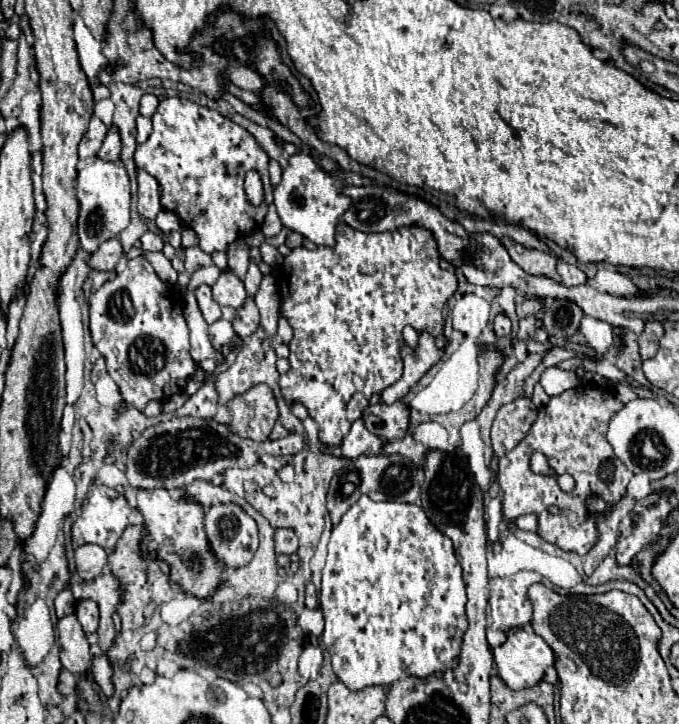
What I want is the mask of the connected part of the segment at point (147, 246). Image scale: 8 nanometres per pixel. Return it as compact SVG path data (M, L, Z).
M150 230L140 238L140 242L142 242L144 250L152 250L152 252L162 250L162 246L164 246L164 238L160 234L156 234L156 232L150 232Z

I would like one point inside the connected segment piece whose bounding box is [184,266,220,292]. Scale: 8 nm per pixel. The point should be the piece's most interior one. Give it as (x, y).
(205, 275)

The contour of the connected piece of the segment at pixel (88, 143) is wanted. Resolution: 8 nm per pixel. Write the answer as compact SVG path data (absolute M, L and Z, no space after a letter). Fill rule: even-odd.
M92 116L90 128L88 128L88 132L86 132L86 136L82 138L80 148L78 148L80 158L96 156L96 152L100 150L100 146L102 146L102 142L104 142L106 134L108 134L108 128L102 124L102 120L98 120L96 116Z

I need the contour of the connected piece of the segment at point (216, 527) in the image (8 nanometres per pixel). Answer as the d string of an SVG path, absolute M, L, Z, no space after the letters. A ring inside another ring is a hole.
M220 504L220 506L208 508L206 516L204 516L204 528L206 528L206 536L210 540L210 550L224 564L226 570L242 568L254 558L254 552L258 548L258 528L256 528L256 522L240 506Z

